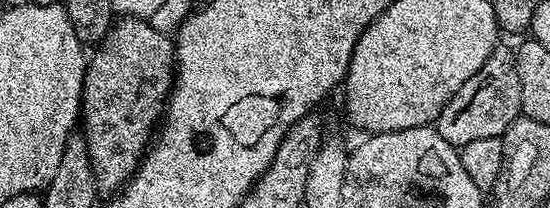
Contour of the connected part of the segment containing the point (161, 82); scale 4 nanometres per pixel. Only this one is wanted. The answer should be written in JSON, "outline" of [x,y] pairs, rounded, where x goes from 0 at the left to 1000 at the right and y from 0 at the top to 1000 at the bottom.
{"outline":[[[222,82],[200,135],[184,207],[169,231],[156,313],[145,519],[145,630],[156,673],[173,885],[220,904],[258,788],[275,702],[276,654],[305,510],[311,433],[320,394],[320,207],[278,106]]]}

